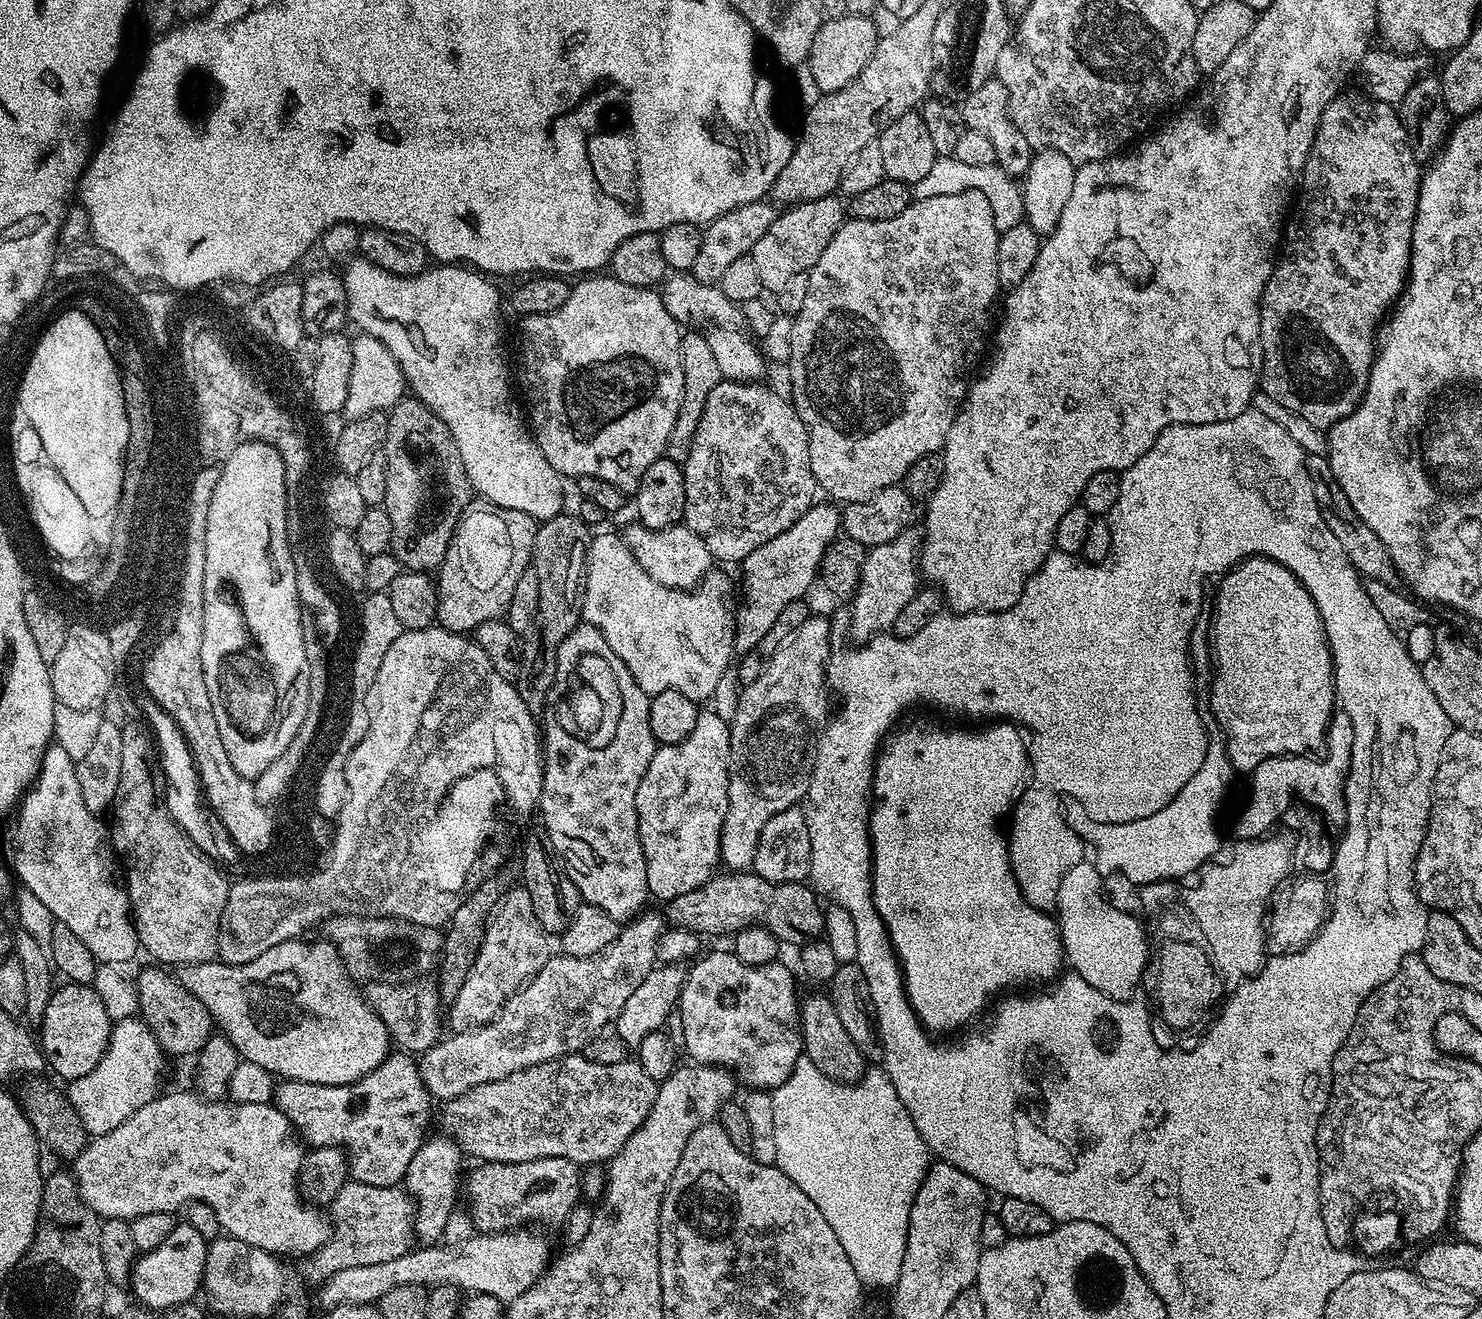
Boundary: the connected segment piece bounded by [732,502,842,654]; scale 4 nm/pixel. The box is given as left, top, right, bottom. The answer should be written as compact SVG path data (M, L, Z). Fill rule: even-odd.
M830 502L813 503L806 514L769 542L758 546L742 561L744 568L744 597L739 597L736 608L736 633L733 649L743 654L754 650L762 638L766 638L770 626L778 622L778 614L790 606L790 602L803 600L819 575L825 550L837 539L842 528L841 511Z

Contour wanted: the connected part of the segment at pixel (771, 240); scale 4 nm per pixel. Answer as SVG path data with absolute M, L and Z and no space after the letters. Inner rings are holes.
M836 194L785 207L777 215L774 226L770 226L770 230L766 230L766 234L762 234L758 242L754 242L750 253L754 267L762 277L764 292L777 294L794 274L811 272L818 258L822 258L822 250L830 246L830 238L834 238L836 231L844 225L845 219L845 201Z

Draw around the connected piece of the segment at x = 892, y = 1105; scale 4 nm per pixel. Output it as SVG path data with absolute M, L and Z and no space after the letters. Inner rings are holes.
M801 1058L794 1066L790 1076L786 1078L786 1082L782 1082L774 1089L772 1101L774 1102L775 1167L786 1173L794 1182L794 1186L798 1186L798 1190L802 1190L802 1194L806 1194L806 1198L810 1198L810 1202L814 1202L814 1206L818 1206L818 1210L822 1210L822 1218L826 1218L826 1222L830 1222L834 1234L838 1234L838 1242L842 1242L842 1250L846 1250L846 1258L850 1258L860 1283L869 1289L891 1289L902 1274L902 1262L906 1254L906 1238L908 1237L912 1203L922 1186L924 1175L928 1173L930 1167L928 1143L924 1141L922 1134L918 1134L918 1126L914 1126L914 1118L910 1118L906 1106L902 1106L902 1098L898 1098L898 1090L894 1090L894 1082L890 1082L890 1078L885 1074L883 1067L872 1066L865 1071L856 1083L839 1084L836 1080L831 1080L826 1074L822 1074L822 1070L818 1070L818 1066L814 1066L814 1062Z

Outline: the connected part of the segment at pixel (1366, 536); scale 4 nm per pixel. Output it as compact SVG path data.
M1327 455L1308 456L1307 462L1308 477L1312 479L1314 498L1318 502L1322 518L1326 522L1326 526L1330 526L1330 530L1334 530L1334 538L1338 538L1338 542L1342 542L1342 550L1346 550L1346 558L1350 558L1350 562L1364 580L1377 579L1378 582L1395 585L1398 573L1395 566L1392 565L1392 559L1386 546L1382 546L1378 534L1374 534L1374 530L1370 530L1370 526L1366 526L1366 522L1362 522L1358 518L1358 514L1350 506L1346 494L1342 494L1338 482L1334 480L1334 470L1330 470Z

